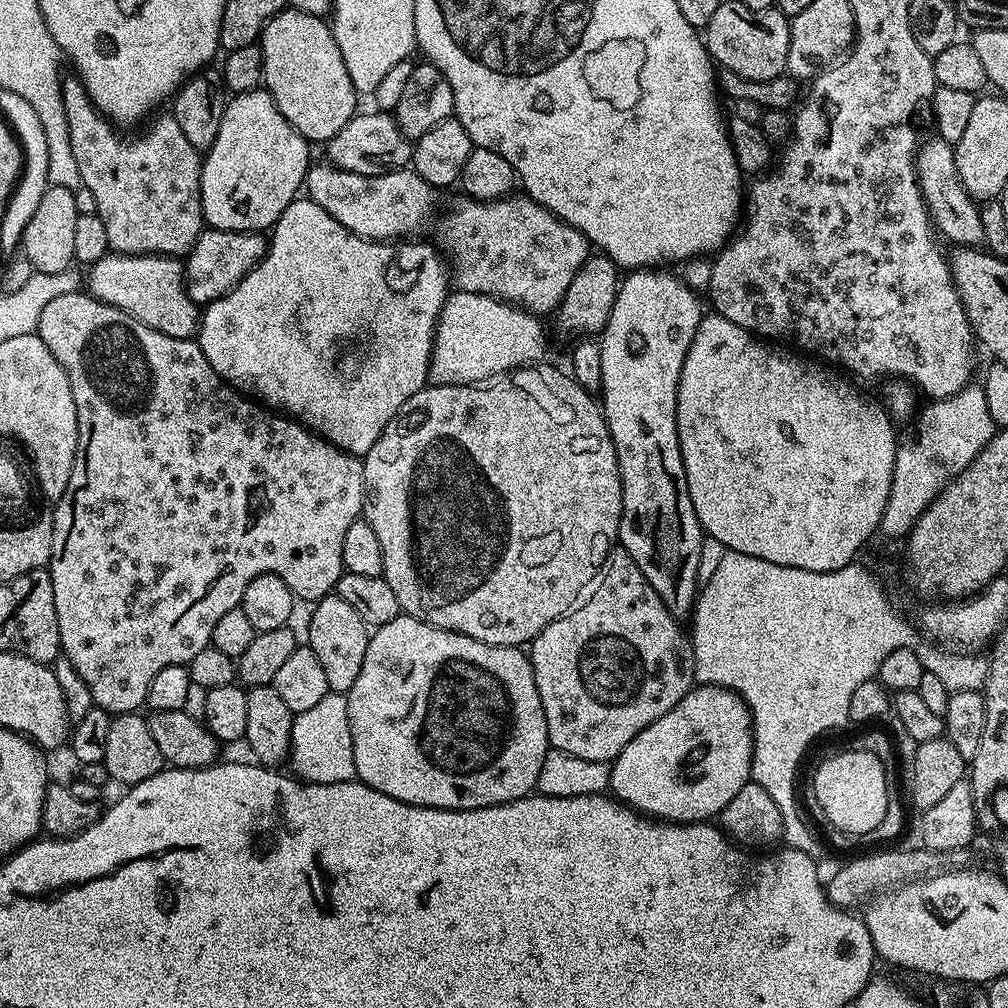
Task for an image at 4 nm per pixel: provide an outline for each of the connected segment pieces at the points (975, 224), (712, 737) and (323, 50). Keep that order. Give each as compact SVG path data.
M939 138L931 139L925 139L916 152L916 181L920 184L920 193L924 196L924 203L928 205L928 217L932 220L933 229L945 241L947 241L946 239L953 240L951 243L956 246L974 248L983 245L984 227L982 226L980 209L977 201L973 200L968 195L968 191L964 189L964 183L958 174L958 166L956 165L955 147L946 143L945 140Z
M715 684L689 687L687 694L670 711L662 714L662 718L650 722L650 726L646 726L635 738L626 742L626 746L616 755L615 760L611 761L610 765L608 787L611 795L620 803L628 805L629 808L635 808L637 812L645 816L669 824L698 824L711 821L721 815L727 803L734 798L734 794L738 793L738 790L750 781L752 775L752 716L748 712L748 707L744 705L744 701L728 688L717 688Z
M285 7L265 26L258 43L264 67L263 87L274 98L274 106L278 106L282 118L286 118L286 122L290 122L290 126L294 126L305 140L327 142L342 130L342 126L346 126L346 122L350 122L352 116L357 115L358 93L354 82L350 82L346 62L342 62L342 50L338 50L338 42L327 19Z

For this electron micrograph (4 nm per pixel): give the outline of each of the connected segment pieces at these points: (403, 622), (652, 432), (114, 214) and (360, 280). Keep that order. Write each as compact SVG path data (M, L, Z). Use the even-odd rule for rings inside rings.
M403 614L396 616L394 622L386 622L386 626L375 629L368 638L366 658L362 658L362 670L358 670L354 686L350 686L350 690L346 693L356 780L370 786L376 792L386 794L391 800L412 804L415 808L449 808L459 812L505 804L529 795L538 782L539 770L542 769L550 745L546 718L542 710L542 698L538 698L538 686L534 682L532 661L525 653L523 656L520 652L523 651L516 646L478 642L469 636L436 628L433 624Z
M632 270L623 277L622 283L616 290L616 301L614 310L610 310L610 318L606 322L604 331L599 337L598 343L602 358L602 378L599 391L602 396L602 411L604 421L608 423L610 438L614 442L614 450L618 458L618 470L620 471L620 481L622 482L622 514L620 515L620 535L618 537L619 547L625 548L634 558L638 570L654 586L658 598L670 610L670 614L677 618L687 617L693 611L698 595L699 581L699 556L702 550L705 533L698 522L698 514L694 514L694 506L690 502L690 494L686 486L686 474L684 473L684 463L682 462L682 450L678 442L678 426L676 425L676 395L678 394L678 382L682 374L682 366L686 362L686 354L690 350L690 342L694 342L694 334L700 325L702 309L700 309L701 297L684 284L679 275L671 276L668 270Z
M79 78L71 79L65 79L62 83L62 106L66 106L66 122L70 125L70 146L78 161L81 185L90 188L97 203L96 213L102 222L106 222L109 249L116 254L167 254L173 258L183 257L192 249L198 234L206 227L200 197L201 153L190 146L186 134L182 134L182 129L171 114L157 115L137 140L124 140L120 133L123 131L92 105L84 83Z
M307 198L292 200L290 206L282 210L278 222L271 229L266 254L257 262L254 270L250 270L250 274L246 274L246 278L242 278L238 286L231 288L225 296L201 311L198 343L206 354L206 362L210 362L214 371L237 392L263 402L269 409L283 410L335 448L362 458L370 450L370 446L378 442L382 430L386 430L386 426L400 413L402 406L406 406L408 399L414 398L414 394L418 394L418 390L429 383L428 371L432 361L432 343L436 337L436 319L450 295L450 268L437 245L432 242L411 244L412 242L408 238L399 242L367 240L346 230L342 222L330 218L330 214L326 214L326 210L318 206L318 202Z

